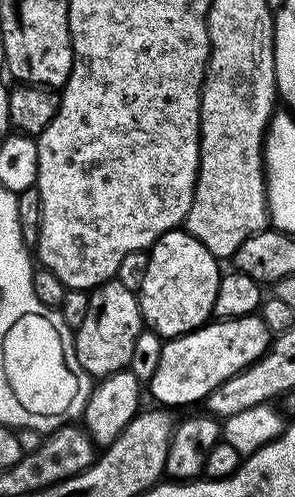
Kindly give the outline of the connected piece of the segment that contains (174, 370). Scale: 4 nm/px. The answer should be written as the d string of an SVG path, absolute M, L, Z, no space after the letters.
M259 314L209 321L189 335L167 340L161 349L161 360L150 382L157 404L165 408L184 407L187 403L199 404L222 381L234 377L250 364L257 363L270 346L270 332Z

